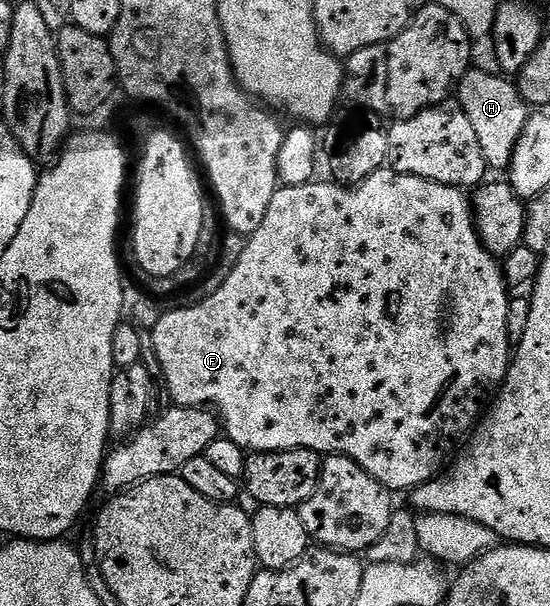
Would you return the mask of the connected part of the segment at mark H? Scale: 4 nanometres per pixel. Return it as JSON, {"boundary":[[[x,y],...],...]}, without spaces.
{"boundary":[[[471,68],[458,81],[456,91],[457,105],[468,116],[476,136],[480,139],[480,149],[484,152],[484,160],[491,171],[509,171],[510,161],[516,152],[516,144],[524,132],[524,124],[528,117],[528,107],[522,93],[513,81],[510,82],[501,73],[489,74],[486,70]]]}

